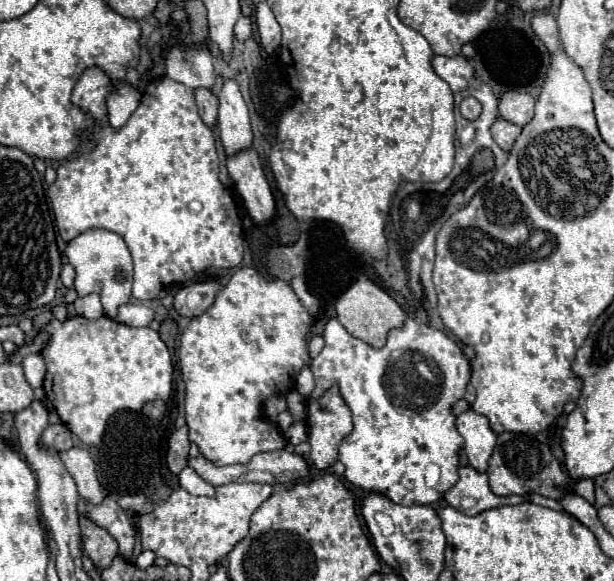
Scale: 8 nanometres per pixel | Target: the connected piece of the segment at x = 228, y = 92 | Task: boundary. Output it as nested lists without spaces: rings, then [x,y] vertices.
[[[225,81],[219,95],[219,137],[227,157],[253,147],[247,103],[235,81]]]

